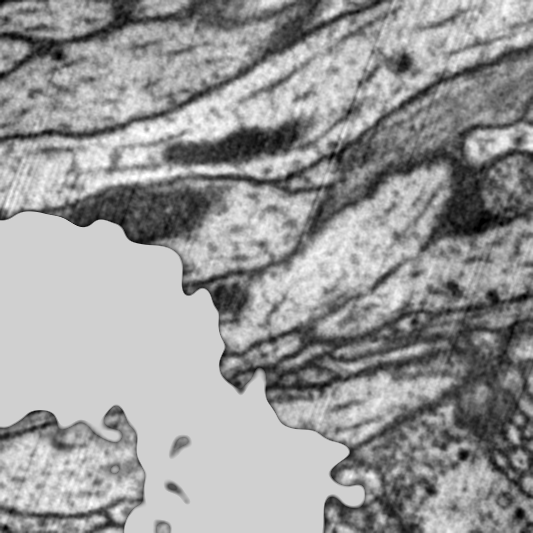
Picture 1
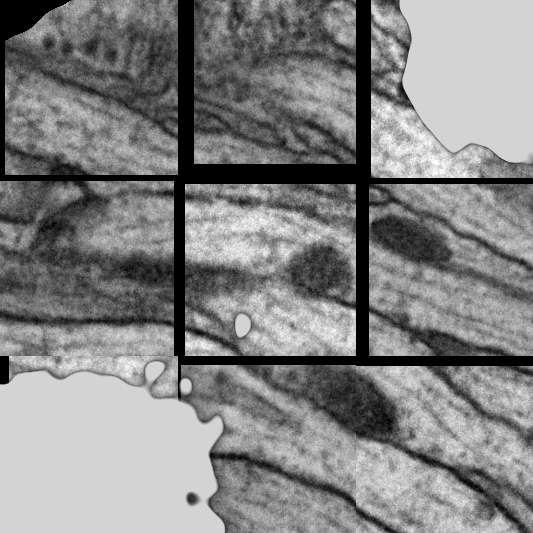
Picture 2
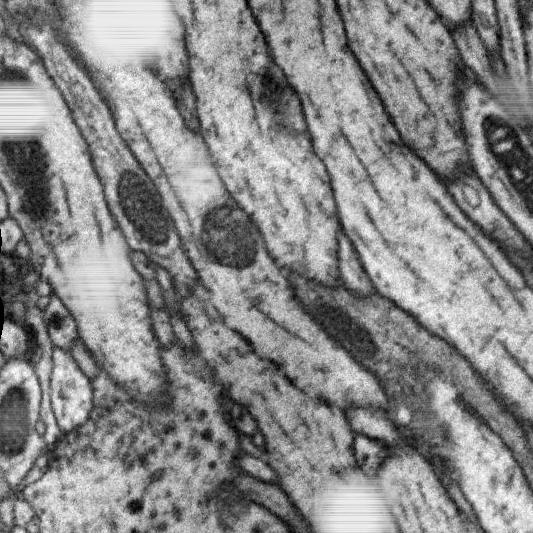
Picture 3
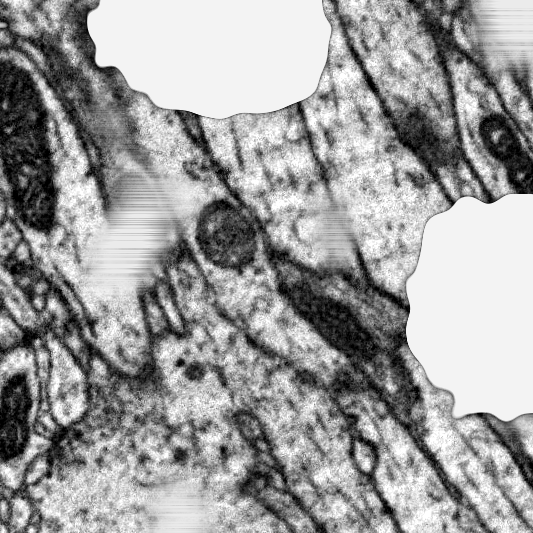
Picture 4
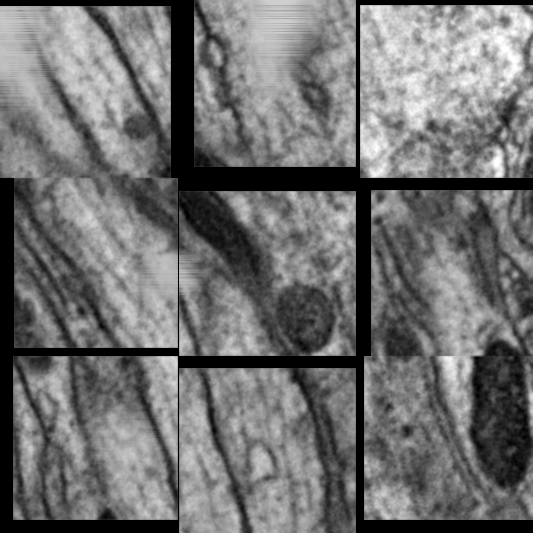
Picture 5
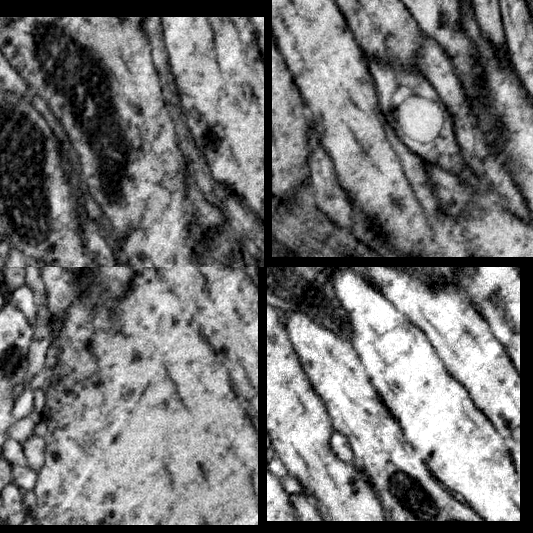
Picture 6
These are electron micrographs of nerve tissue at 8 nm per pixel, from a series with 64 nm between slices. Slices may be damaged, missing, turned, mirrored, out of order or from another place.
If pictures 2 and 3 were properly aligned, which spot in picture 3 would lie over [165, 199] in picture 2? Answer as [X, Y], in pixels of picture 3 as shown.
[297, 383]

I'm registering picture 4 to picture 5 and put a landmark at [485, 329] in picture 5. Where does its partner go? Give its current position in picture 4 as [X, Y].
[58, 243]

